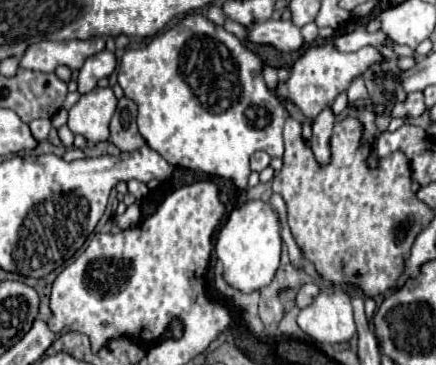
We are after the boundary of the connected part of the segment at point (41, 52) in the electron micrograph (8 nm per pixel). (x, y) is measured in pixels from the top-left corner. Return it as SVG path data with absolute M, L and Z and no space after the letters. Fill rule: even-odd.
M91 37L87 41L41 41L27 49L27 53L19 59L21 67L51 73L59 65L67 65L71 71L79 71L87 57L105 49L103 37Z

